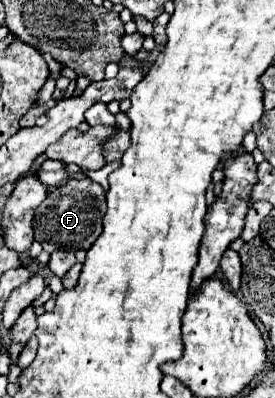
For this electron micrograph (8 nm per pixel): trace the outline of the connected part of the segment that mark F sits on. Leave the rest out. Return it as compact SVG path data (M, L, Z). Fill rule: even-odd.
M68 180L60 184L56 190L52 190L46 200L38 206L38 212L34 216L34 238L42 244L46 252L54 250L88 250L96 238L102 232L102 218L106 212L106 190L90 180ZM64 188L80 188L80 194L64 192Z

